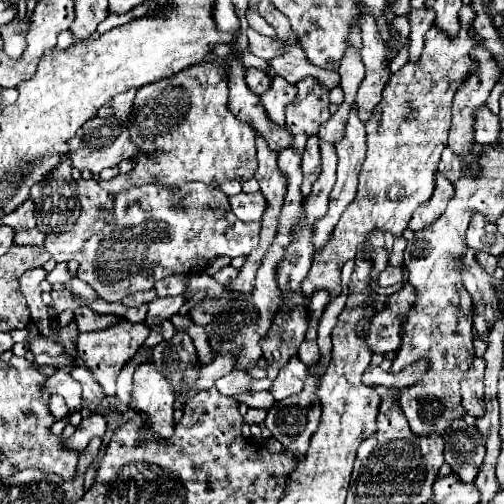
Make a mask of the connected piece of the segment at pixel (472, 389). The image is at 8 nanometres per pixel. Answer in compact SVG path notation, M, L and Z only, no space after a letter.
M475 357L469 369L463 375L461 381L461 395L463 395L463 407L469 415L481 417L485 415L484 403L484 371L485 361Z

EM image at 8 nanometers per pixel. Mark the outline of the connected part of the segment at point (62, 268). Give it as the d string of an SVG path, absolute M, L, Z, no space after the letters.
M57 263L57 267L47 275L49 283L67 283L71 279L71 271L67 269L67 263Z

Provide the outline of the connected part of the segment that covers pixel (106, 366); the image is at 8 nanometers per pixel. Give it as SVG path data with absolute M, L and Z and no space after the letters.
M121 321L119 325L113 325L103 331L93 331L93 333L79 333L77 341L77 351L79 357L85 361L85 365L93 371L97 383L103 387L105 395L115 395L115 379L125 367L125 363L139 351L139 347L145 343L147 335L151 329L147 329L145 323L131 323L131 321Z

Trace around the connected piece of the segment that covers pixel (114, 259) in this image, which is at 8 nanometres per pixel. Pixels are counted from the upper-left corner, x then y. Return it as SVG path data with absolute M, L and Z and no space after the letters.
M95 179L77 181L81 215L73 227L65 233L49 233L45 249L55 261L79 261L77 277L89 283L103 299L119 301L119 291L143 291L151 289L155 281L171 275L191 275L205 271L213 257L247 257L259 245L259 223L239 221L221 189L203 183L187 183L181 189L161 189L159 185L131 187L121 193L109 193L99 187Z

